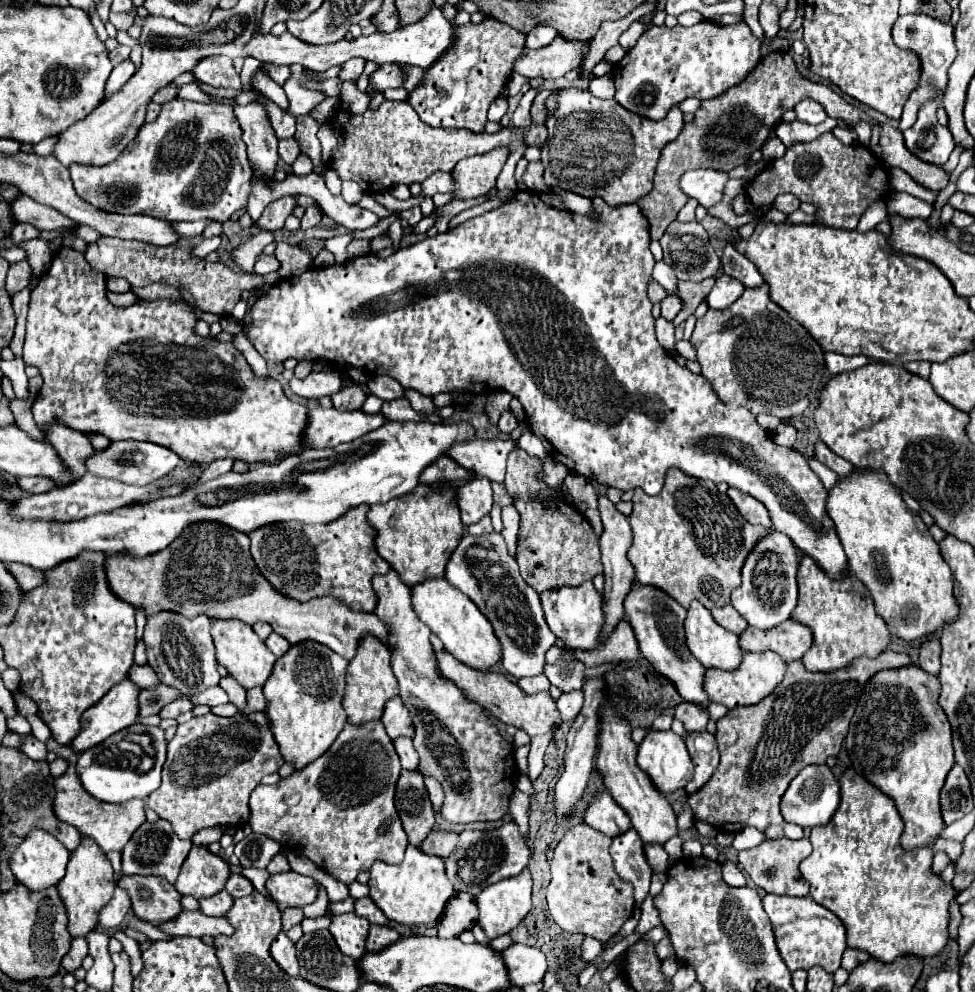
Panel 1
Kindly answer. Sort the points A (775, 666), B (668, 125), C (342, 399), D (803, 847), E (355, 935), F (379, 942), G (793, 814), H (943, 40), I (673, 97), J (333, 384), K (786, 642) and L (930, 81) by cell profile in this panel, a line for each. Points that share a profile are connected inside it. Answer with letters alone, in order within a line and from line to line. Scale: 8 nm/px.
A
B
C
D
E
F
G
H L
I
J
K

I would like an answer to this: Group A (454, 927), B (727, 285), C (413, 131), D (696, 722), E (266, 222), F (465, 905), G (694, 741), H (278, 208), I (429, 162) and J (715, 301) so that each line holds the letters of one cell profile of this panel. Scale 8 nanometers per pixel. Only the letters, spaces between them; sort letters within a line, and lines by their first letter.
A F
B J
C I
D
E H
G

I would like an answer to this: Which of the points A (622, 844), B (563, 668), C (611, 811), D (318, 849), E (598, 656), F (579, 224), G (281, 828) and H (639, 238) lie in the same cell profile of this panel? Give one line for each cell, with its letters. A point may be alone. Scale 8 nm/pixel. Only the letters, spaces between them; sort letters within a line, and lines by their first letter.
A
B
C
D G
E
F H

